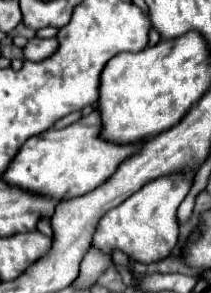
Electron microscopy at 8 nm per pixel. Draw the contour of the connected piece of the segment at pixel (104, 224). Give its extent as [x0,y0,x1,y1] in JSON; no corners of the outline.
[92,175,192,265]

